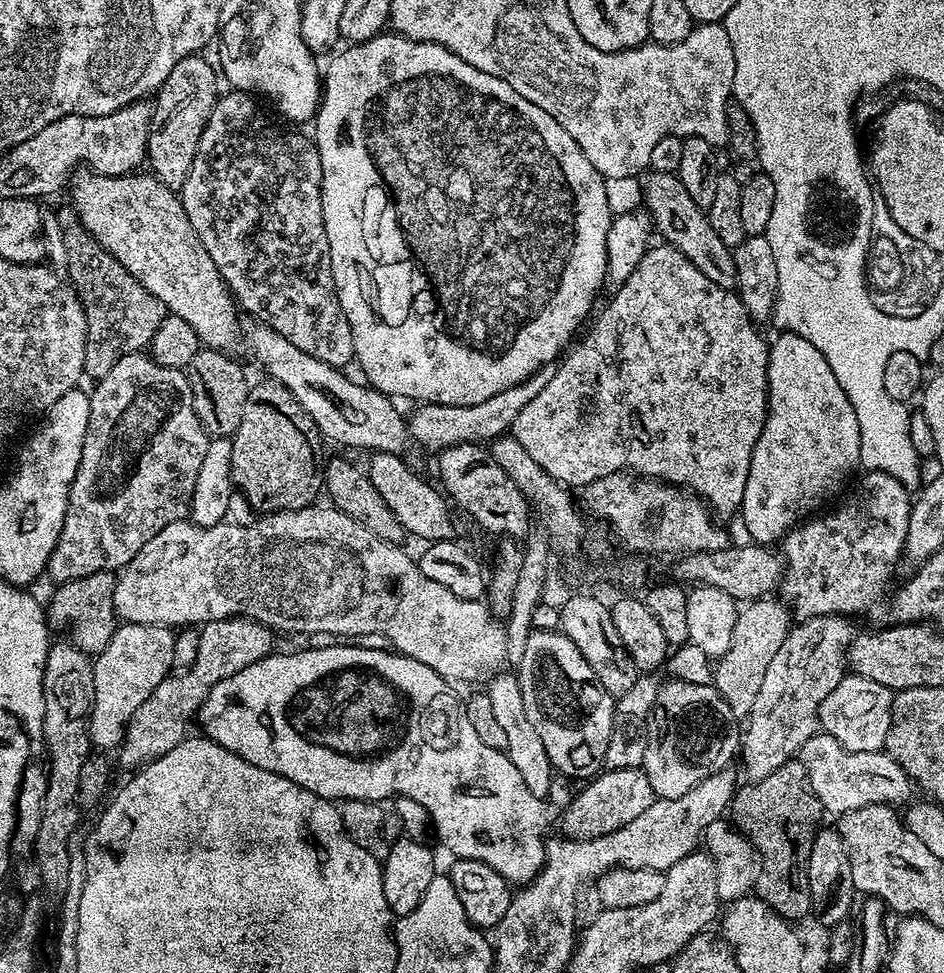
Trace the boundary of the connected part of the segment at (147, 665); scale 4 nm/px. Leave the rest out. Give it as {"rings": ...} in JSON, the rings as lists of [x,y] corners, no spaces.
{"rings":[[[121,623],[114,635],[110,638],[110,642],[106,646],[106,650],[102,650],[100,656],[95,657],[92,669],[94,670],[94,702],[92,703],[92,712],[88,716],[88,739],[91,747],[96,750],[106,750],[102,748],[119,749],[120,744],[124,740],[124,731],[130,722],[130,718],[134,714],[134,710],[138,710],[138,706],[142,706],[142,702],[146,702],[146,698],[150,698],[150,694],[154,694],[154,686],[158,686],[158,682],[162,682],[173,671],[172,663],[174,662],[174,642],[177,633],[171,627],[163,624],[129,624]]]}

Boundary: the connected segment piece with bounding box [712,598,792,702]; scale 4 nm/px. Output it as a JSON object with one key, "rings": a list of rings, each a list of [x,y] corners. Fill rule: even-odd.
{"rings":[[[761,598],[751,601],[737,613],[733,641],[730,642],[726,654],[719,657],[714,668],[712,683],[720,692],[720,696],[729,702],[737,702],[736,700],[751,702],[757,697],[768,663],[791,630],[792,618],[788,610],[783,603],[773,600]]]}

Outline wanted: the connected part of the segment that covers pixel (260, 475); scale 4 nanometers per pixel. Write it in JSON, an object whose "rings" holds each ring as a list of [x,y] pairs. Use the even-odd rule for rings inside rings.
{"rings":[[[267,382],[268,384],[260,384],[249,387],[248,397],[246,398],[246,406],[242,410],[242,418],[237,426],[234,435],[231,437],[233,444],[233,464],[232,464],[232,482],[237,493],[244,495],[244,500],[252,508],[257,508],[257,513],[271,514],[274,512],[297,512],[299,508],[306,508],[317,503],[316,495],[322,492],[322,459],[320,460],[320,444],[322,445],[322,437],[318,426],[310,418],[310,414],[306,414],[306,410],[302,410],[302,406],[298,406],[298,398],[294,398],[294,394],[290,394],[290,390],[286,390],[286,386],[275,382]]]}

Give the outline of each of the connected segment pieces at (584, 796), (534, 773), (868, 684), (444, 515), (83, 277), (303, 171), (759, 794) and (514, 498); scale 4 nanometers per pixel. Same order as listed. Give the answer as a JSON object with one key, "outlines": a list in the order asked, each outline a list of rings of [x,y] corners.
{"outlines":[[[[640,768],[601,771],[581,788],[584,789],[569,802],[564,812],[563,835],[574,840],[593,840],[626,826],[626,822],[634,822],[638,814],[650,810],[654,799],[650,778],[646,778]]],[[[508,670],[495,673],[487,681],[486,691],[490,703],[494,705],[494,718],[501,724],[502,731],[506,734],[508,760],[518,769],[518,774],[522,774],[522,782],[526,782],[526,790],[530,790],[530,794],[544,798],[552,788],[554,769],[546,754],[546,746],[542,746],[533,724],[526,718],[526,702],[522,702],[519,679],[508,672],[512,673]]],[[[846,674],[823,699],[817,721],[825,735],[832,736],[844,749],[852,753],[879,752],[884,748],[886,734],[892,721],[892,689],[860,675]]],[[[373,452],[371,453],[370,459],[372,461],[366,464],[366,471],[370,482],[374,486],[374,490],[378,490],[378,494],[382,494],[382,502],[386,502],[386,506],[390,506],[390,510],[394,510],[394,518],[398,518],[398,522],[402,522],[404,531],[409,537],[417,536],[418,539],[424,540],[423,542],[457,539],[456,524],[452,521],[453,509],[450,507],[449,501],[438,488],[437,490],[431,488],[426,481],[415,476],[404,465],[404,462],[406,462],[404,456],[395,456],[389,452]]],[[[64,206],[64,209],[59,209],[56,216],[68,259],[66,275],[72,279],[71,287],[79,296],[80,303],[84,305],[88,323],[84,376],[90,378],[89,381],[95,382],[110,374],[118,358],[126,358],[126,354],[144,352],[170,313],[162,301],[154,298],[154,294],[150,294],[150,290],[146,290],[146,286],[138,282],[138,278],[128,273],[126,266],[122,266],[118,258],[108,256],[106,260],[108,264],[96,260],[97,245],[93,243],[92,235],[76,218],[76,213],[71,207]]],[[[228,90],[225,96],[223,93],[217,99],[210,118],[206,122],[206,130],[202,130],[202,138],[198,142],[198,150],[194,154],[194,162],[190,166],[190,174],[186,178],[184,187],[179,189],[180,201],[184,204],[186,218],[190,218],[190,226],[194,226],[198,238],[202,238],[202,246],[206,246],[206,254],[210,254],[210,258],[214,258],[214,266],[227,284],[228,291],[234,297],[235,303],[243,311],[245,308],[252,315],[249,317],[273,328],[282,338],[286,338],[286,342],[292,342],[294,346],[298,346],[298,350],[310,354],[310,358],[318,358],[318,362],[326,362],[341,370],[347,369],[347,364],[353,363],[356,351],[350,322],[340,305],[332,273],[330,242],[326,238],[326,226],[322,214],[322,162],[316,149],[316,141],[309,137],[307,140],[300,132],[287,132],[286,129],[279,128],[255,103],[259,104],[249,93],[235,90]]],[[[798,758],[787,760],[778,770],[774,770],[774,774],[766,774],[766,778],[751,781],[744,787],[741,787],[732,798],[730,820],[756,850],[758,875],[754,885],[755,895],[767,902],[785,920],[797,922],[796,920],[802,919],[804,915],[807,917],[812,911],[808,863],[812,839],[816,837],[818,825],[821,823],[819,822],[820,816],[822,817],[820,803],[812,789],[808,787],[805,766]]],[[[459,444],[439,453],[440,480],[447,499],[461,508],[472,520],[477,520],[488,532],[501,532],[504,538],[527,537],[530,505],[522,490],[514,486],[510,474],[494,462],[491,451],[479,444]]]]}

